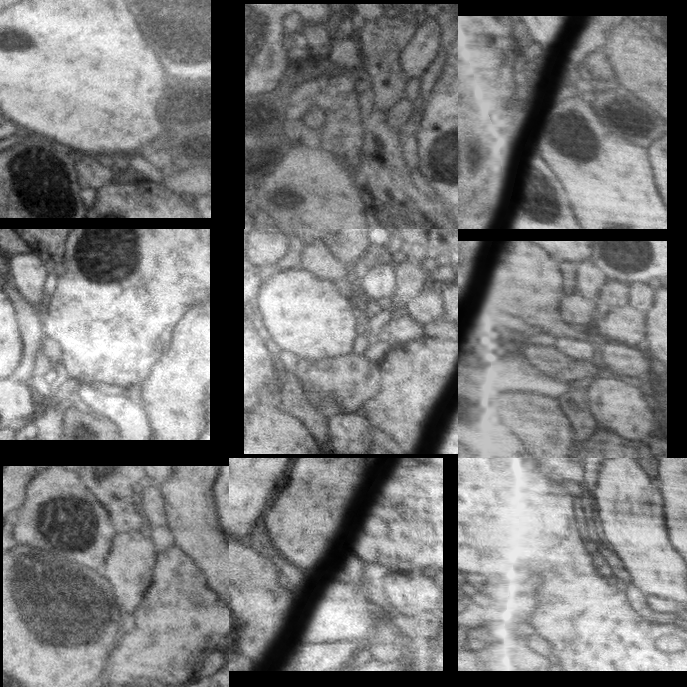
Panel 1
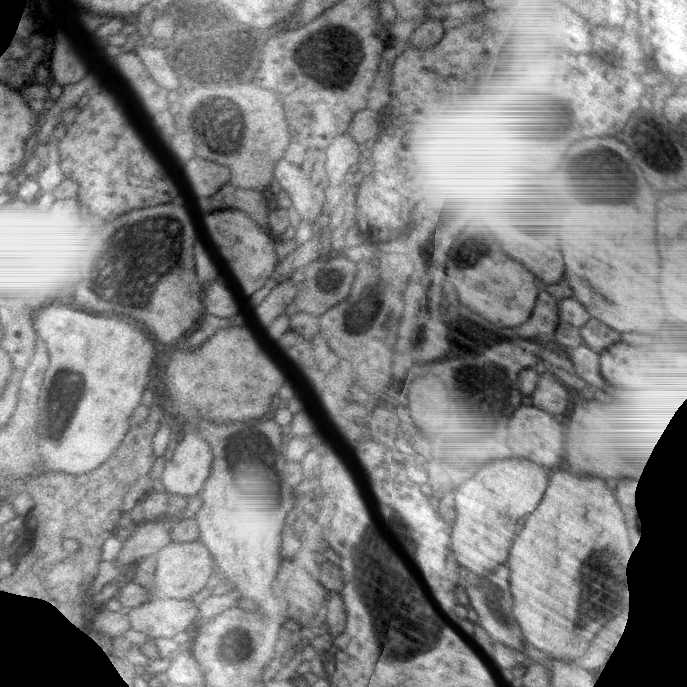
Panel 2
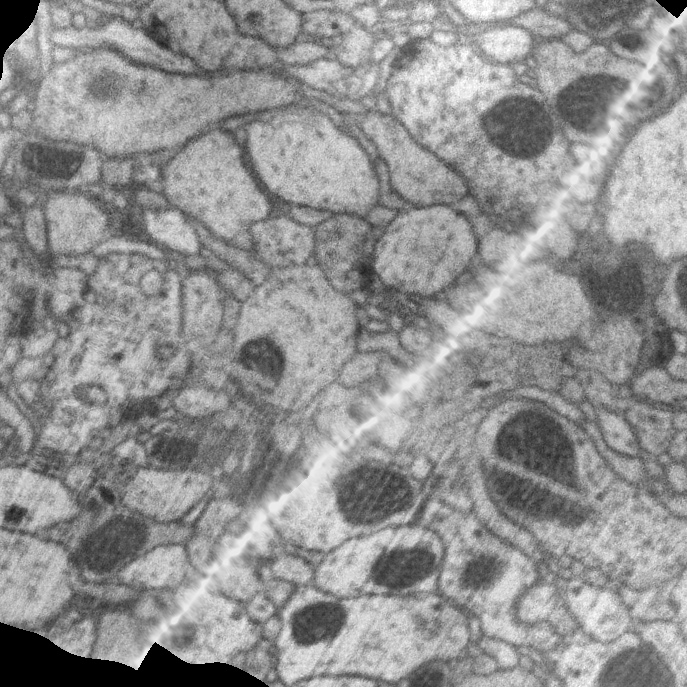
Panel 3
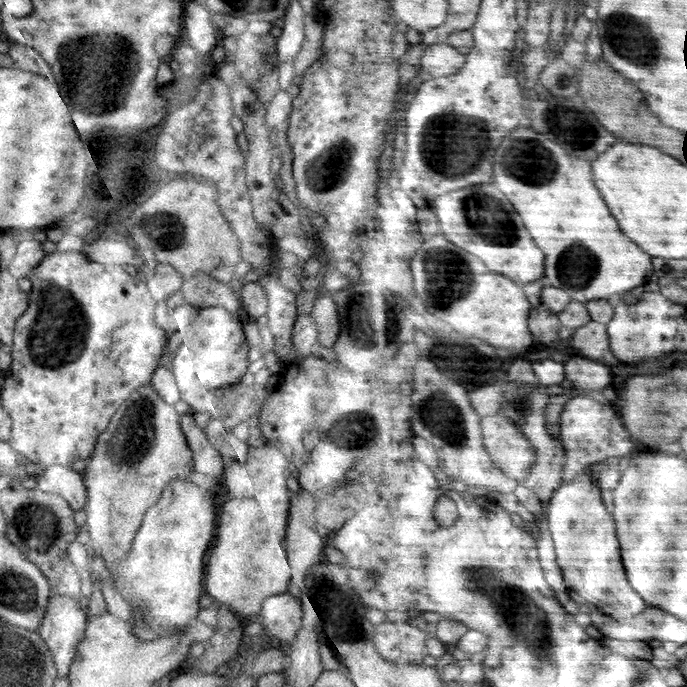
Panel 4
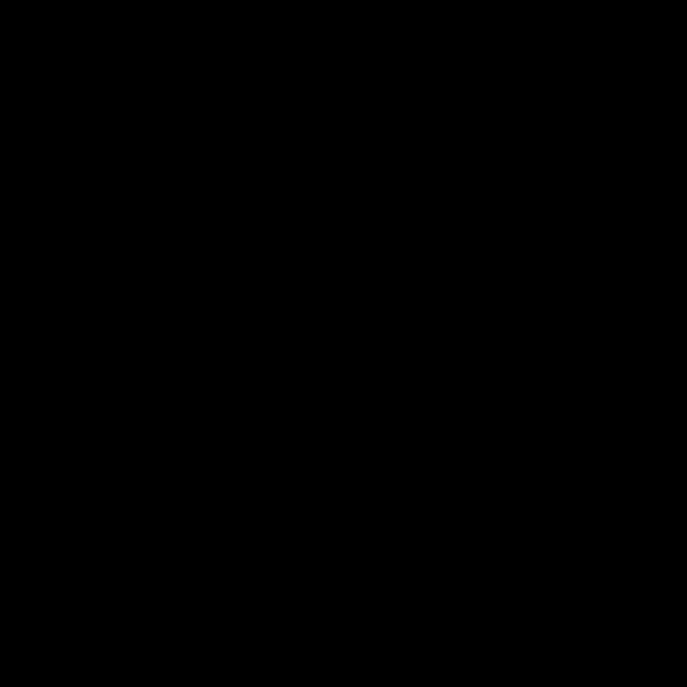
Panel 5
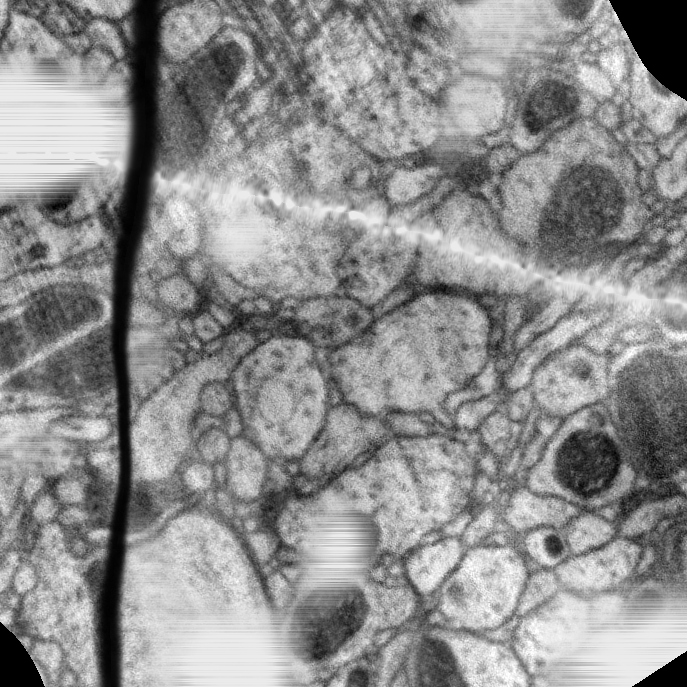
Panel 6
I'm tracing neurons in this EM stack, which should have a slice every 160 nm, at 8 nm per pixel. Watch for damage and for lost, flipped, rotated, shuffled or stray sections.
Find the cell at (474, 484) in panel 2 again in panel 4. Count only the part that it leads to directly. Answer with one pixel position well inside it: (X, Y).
(585, 537)

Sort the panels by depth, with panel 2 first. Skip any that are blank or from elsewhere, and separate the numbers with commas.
2, 4, 1, 3, 6

